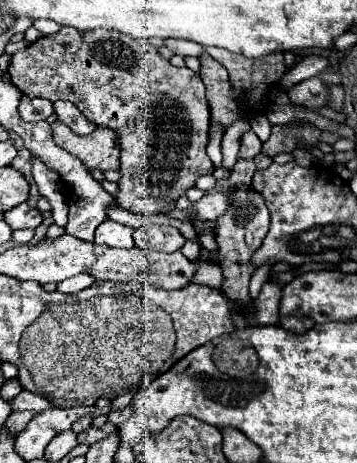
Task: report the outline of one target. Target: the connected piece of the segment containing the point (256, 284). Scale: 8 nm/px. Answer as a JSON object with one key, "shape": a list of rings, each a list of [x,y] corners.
{"shape":[[[261,267],[251,275],[251,285],[249,285],[249,295],[255,299],[263,287],[263,283],[269,279],[269,267]]]}

